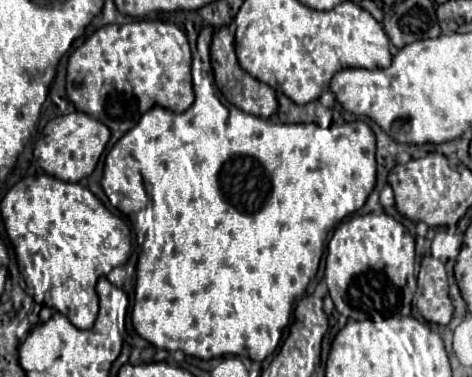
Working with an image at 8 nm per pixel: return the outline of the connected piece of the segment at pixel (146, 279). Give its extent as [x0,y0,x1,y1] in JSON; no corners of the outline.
[101,27,375,361]

